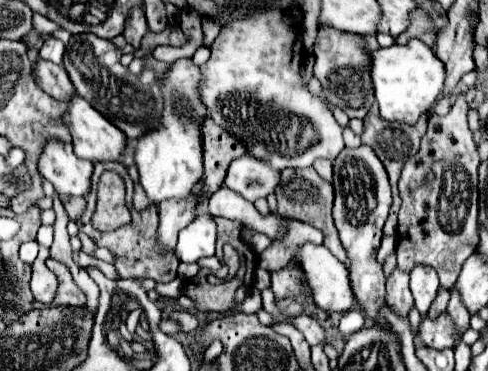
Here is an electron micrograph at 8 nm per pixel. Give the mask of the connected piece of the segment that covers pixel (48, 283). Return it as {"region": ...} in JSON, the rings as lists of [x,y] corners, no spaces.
{"region":[[[41,247],[39,257],[33,263],[33,277],[31,277],[31,291],[39,303],[53,303],[57,295],[57,277],[53,271],[45,267],[45,259],[49,257],[49,249]]]}

